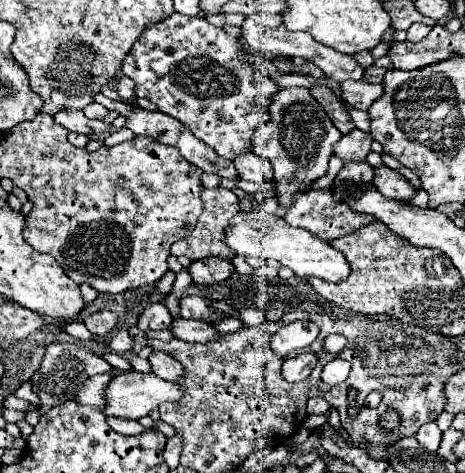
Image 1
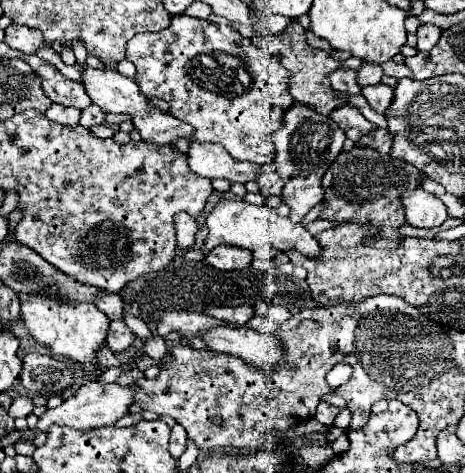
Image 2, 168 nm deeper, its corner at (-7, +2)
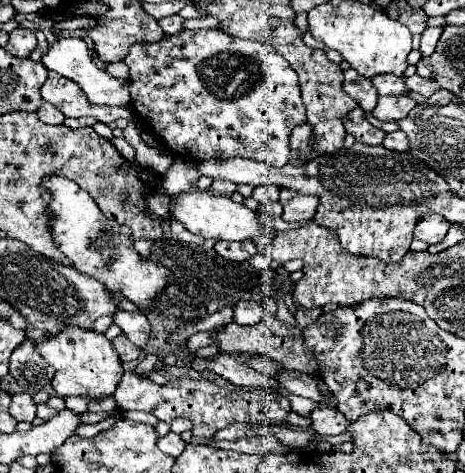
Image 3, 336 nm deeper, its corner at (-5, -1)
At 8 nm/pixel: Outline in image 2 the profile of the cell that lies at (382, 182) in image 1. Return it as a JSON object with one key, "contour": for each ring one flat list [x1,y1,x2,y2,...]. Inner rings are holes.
{"contour":[[414,190,410,194,402,196,406,220,414,228,436,228,442,226,448,218,446,206,436,196,420,190]]}

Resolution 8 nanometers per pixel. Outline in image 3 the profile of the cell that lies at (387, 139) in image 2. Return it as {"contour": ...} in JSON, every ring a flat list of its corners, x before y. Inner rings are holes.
{"contour":[[394,131,394,133,386,133,384,135,384,141,382,141,382,147,390,149,390,151,398,151,398,153,404,153,408,151,408,139,402,131]]}

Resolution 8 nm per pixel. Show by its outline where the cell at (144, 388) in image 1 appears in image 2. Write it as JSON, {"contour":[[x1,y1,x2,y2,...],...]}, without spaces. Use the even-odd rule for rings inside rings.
{"contour":[[88,382,82,384,76,394,72,394,70,398,66,398,60,406,46,410,34,428,26,428,20,432,22,442,32,442,36,438,36,434,40,432,48,432,52,424,58,426,70,426,70,428,78,428,78,430,92,430,92,428,100,428,100,426,112,426,118,418,122,418,124,414,128,414,128,406,132,404,132,386,118,386,116,382,112,384,100,384,100,382]]}

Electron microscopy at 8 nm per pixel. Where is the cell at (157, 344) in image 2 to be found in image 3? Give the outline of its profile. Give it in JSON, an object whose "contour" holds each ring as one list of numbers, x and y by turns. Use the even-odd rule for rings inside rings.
{"contour":[[118,311,114,315,114,323,128,335,128,339,134,345,144,347,150,341,150,323,146,321,146,317,140,311,134,311,134,313]]}

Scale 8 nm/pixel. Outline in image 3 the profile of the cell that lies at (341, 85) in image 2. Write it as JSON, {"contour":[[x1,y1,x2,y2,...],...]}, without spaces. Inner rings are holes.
{"contour":[[354,69,344,71,342,91,346,91,350,97,354,97,358,101,358,105,368,113,376,107,376,97,378,97,376,89,372,87,370,81,366,81,366,77,362,77,360,73,354,73]]}

